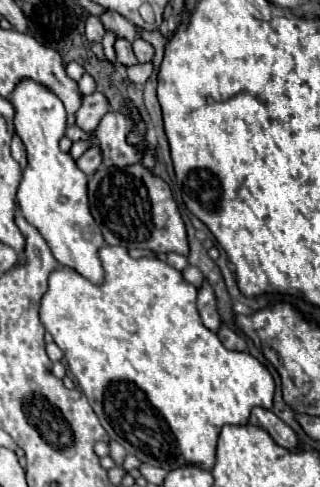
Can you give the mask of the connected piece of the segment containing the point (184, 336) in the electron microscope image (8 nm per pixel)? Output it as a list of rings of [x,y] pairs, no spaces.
[[[105,245],[99,249],[99,261],[101,261],[103,271],[105,271],[105,279],[101,285],[93,285],[89,279],[85,279],[83,275],[79,275],[75,269],[69,269],[69,267],[57,267],[49,275],[49,289],[41,297],[41,303],[39,303],[39,319],[41,319],[43,327],[51,333],[57,347],[65,353],[67,365],[71,369],[75,381],[79,383],[81,391],[89,399],[89,403],[91,403],[95,415],[99,417],[101,425],[107,429],[107,433],[111,435],[113,441],[117,441],[119,445],[125,447],[127,453],[139,457],[143,463],[149,463],[153,467],[161,467],[165,471],[173,471],[185,463],[197,463],[203,469],[211,469],[215,463],[215,449],[217,449],[217,439],[219,439],[221,429],[225,425],[245,425],[253,407],[271,409],[273,391],[275,391],[275,383],[273,383],[271,373],[267,371],[265,365],[261,365],[249,353],[225,349],[223,343],[219,341],[219,337],[201,323],[197,307],[195,307],[197,289],[183,279],[181,271],[173,269],[171,265],[167,265],[161,259],[153,259],[153,257],[133,259],[125,251],[125,247],[111,247],[111,245]]]

